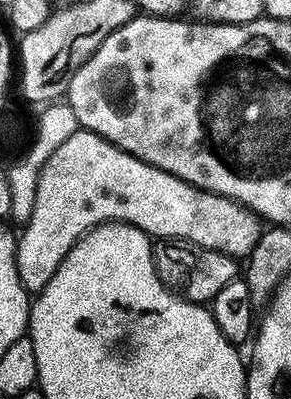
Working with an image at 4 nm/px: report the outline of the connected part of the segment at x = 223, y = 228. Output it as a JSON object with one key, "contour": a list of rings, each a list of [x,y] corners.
{"contour":[[[79,128],[68,137],[64,144],[60,145],[60,148],[56,148],[50,160],[43,164],[31,218],[21,227],[22,235],[20,233],[17,235],[16,268],[22,287],[27,292],[44,289],[72,247],[93,226],[100,226],[104,222],[127,222],[140,228],[145,234],[149,234],[151,239],[179,238],[182,241],[179,243],[203,246],[209,250],[230,254],[239,260],[247,257],[260,235],[258,215],[250,213],[238,202],[207,190],[201,190],[199,186],[172,176],[172,172],[164,172],[124,152],[120,147],[113,146],[99,134]]]}

